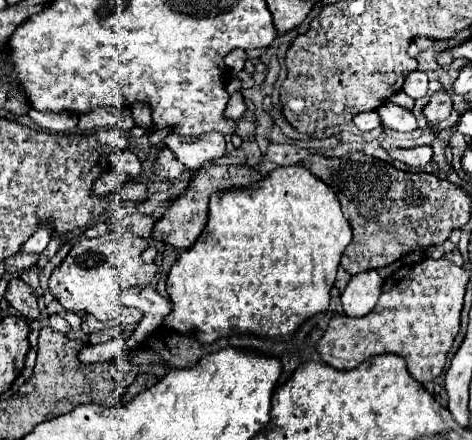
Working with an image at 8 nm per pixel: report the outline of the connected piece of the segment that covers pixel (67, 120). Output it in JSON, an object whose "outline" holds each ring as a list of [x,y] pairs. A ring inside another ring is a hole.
{"outline":[[[29,110],[29,118],[41,126],[47,132],[73,132],[77,128],[79,116],[73,112],[59,112],[59,114],[49,114],[49,112],[37,112]]]}

